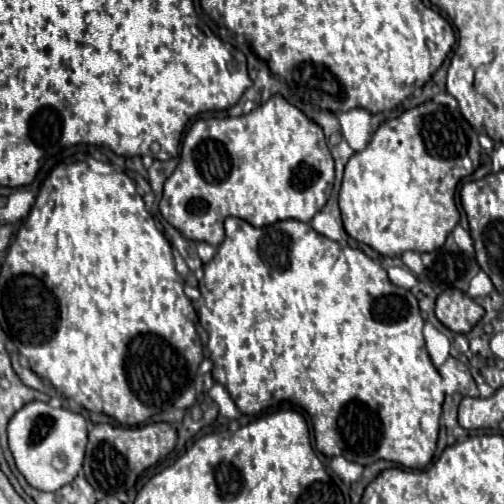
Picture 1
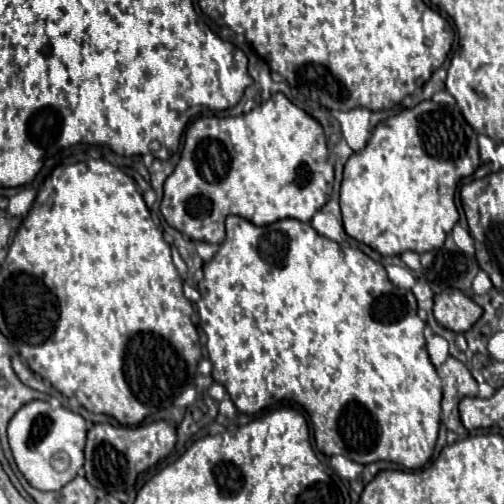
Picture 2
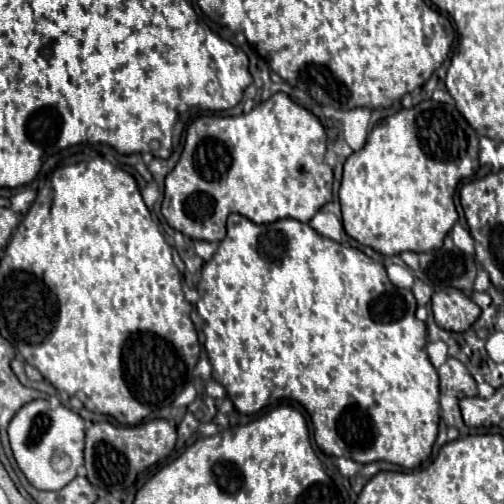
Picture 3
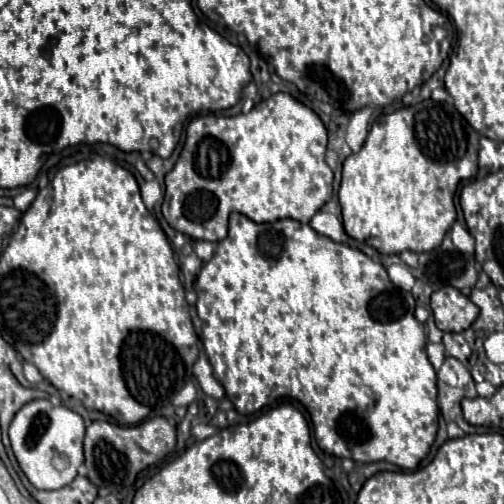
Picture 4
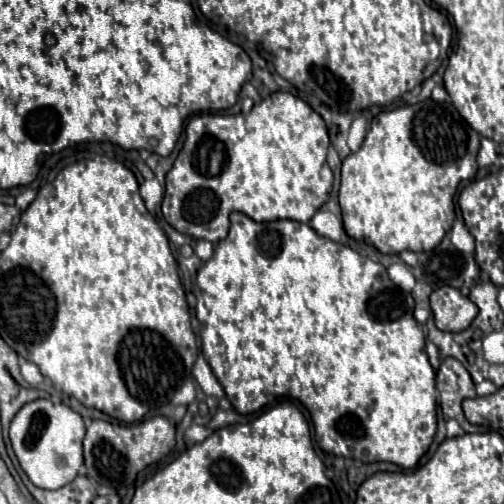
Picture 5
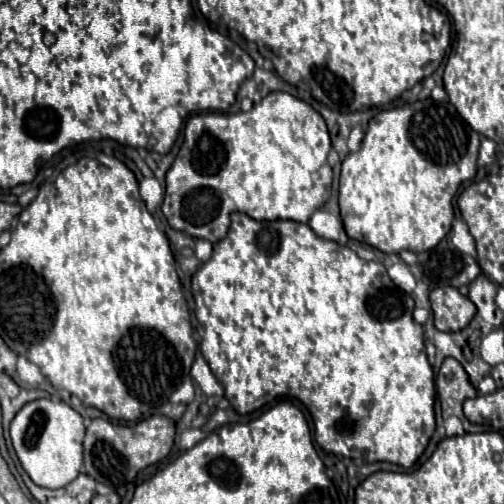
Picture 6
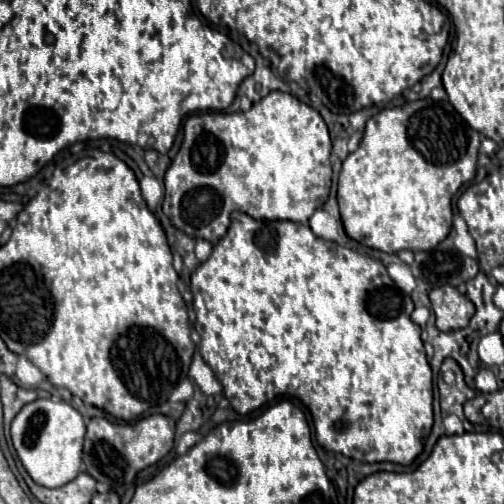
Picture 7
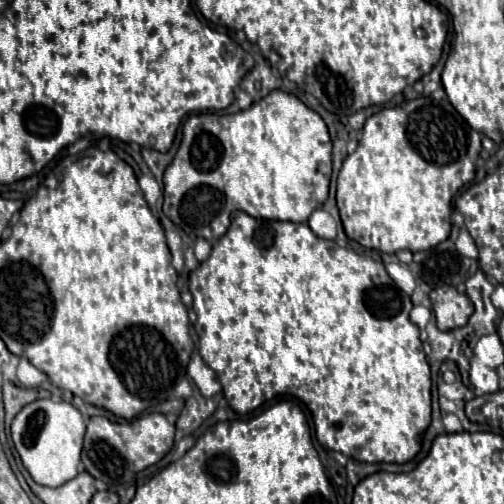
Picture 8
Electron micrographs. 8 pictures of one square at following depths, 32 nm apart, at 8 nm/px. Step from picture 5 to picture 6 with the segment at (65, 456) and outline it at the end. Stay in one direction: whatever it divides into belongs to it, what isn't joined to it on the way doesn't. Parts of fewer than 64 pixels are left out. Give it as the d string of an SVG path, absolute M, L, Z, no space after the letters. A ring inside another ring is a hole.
M48 398L28 402L10 424L10 440L22 468L36 486L62 488L80 472L84 420L64 402L52 402Z

